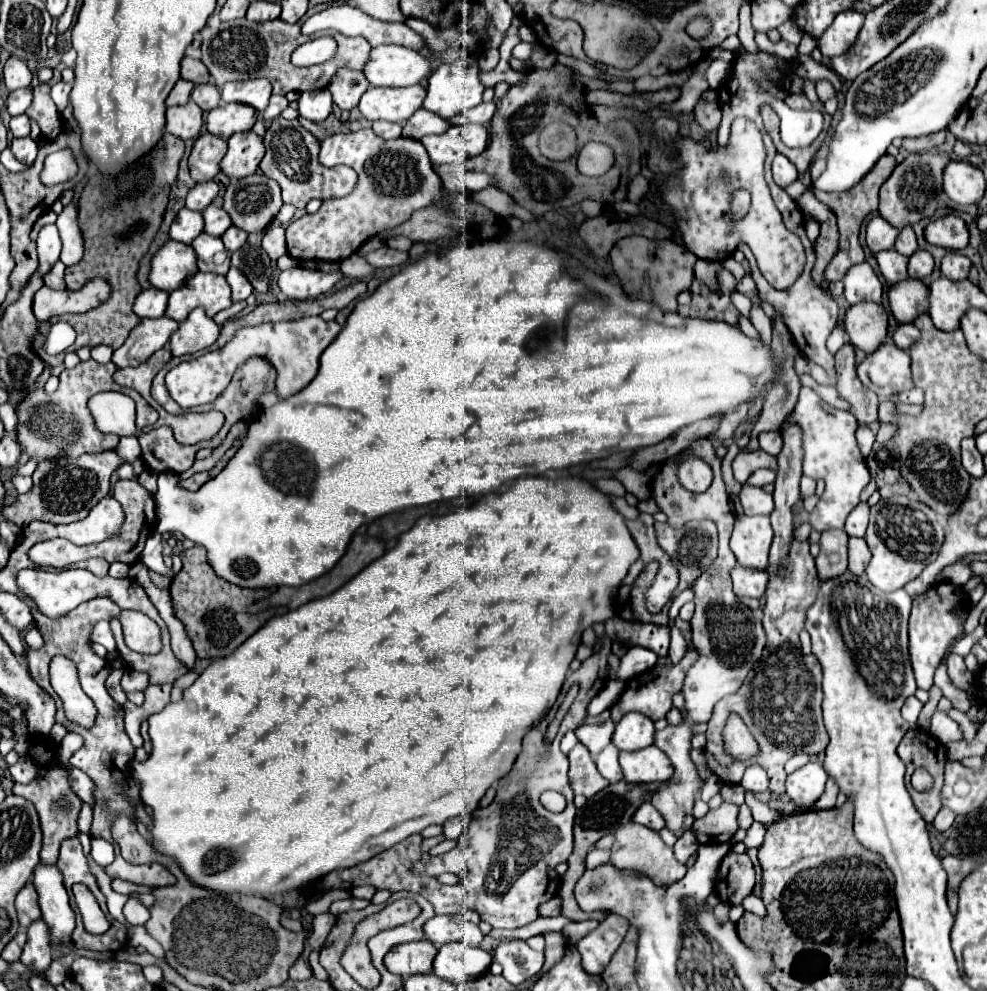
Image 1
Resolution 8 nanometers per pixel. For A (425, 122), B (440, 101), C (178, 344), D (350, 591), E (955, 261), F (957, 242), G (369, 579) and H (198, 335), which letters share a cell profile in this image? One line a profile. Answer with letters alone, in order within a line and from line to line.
A
B
C H
D G
E
F

